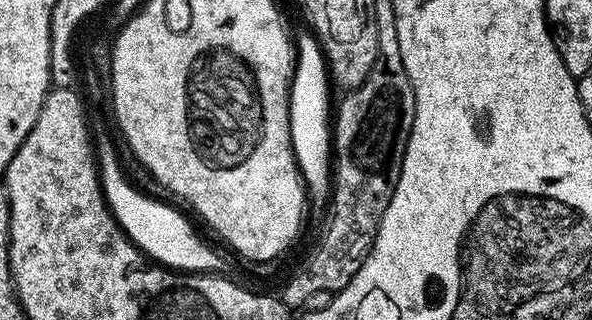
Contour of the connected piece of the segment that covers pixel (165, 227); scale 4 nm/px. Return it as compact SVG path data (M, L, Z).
M94 131L93 144L104 199L119 227L141 252L166 267L187 274L211 274L222 269L222 258L195 234L194 228L179 211L141 194L125 180L115 148L105 131Z

